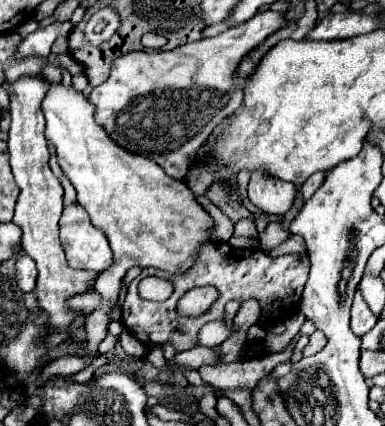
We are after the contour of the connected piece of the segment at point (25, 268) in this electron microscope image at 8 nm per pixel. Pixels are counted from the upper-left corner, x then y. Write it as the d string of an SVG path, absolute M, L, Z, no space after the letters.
M26 254L16 262L16 280L24 292L32 292L36 288L36 264Z

